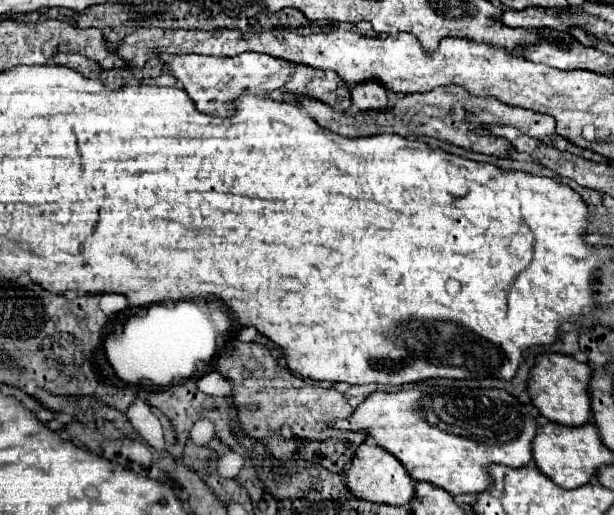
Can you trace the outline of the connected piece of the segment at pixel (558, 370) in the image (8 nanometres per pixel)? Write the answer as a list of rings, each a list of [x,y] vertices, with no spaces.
[[[545,353],[537,357],[537,363],[531,371],[529,379],[529,393],[535,403],[535,407],[547,417],[549,421],[555,421],[559,425],[579,427],[591,421],[591,399],[589,399],[589,383],[593,377],[593,369],[585,363],[575,361],[569,355],[561,353]]]

